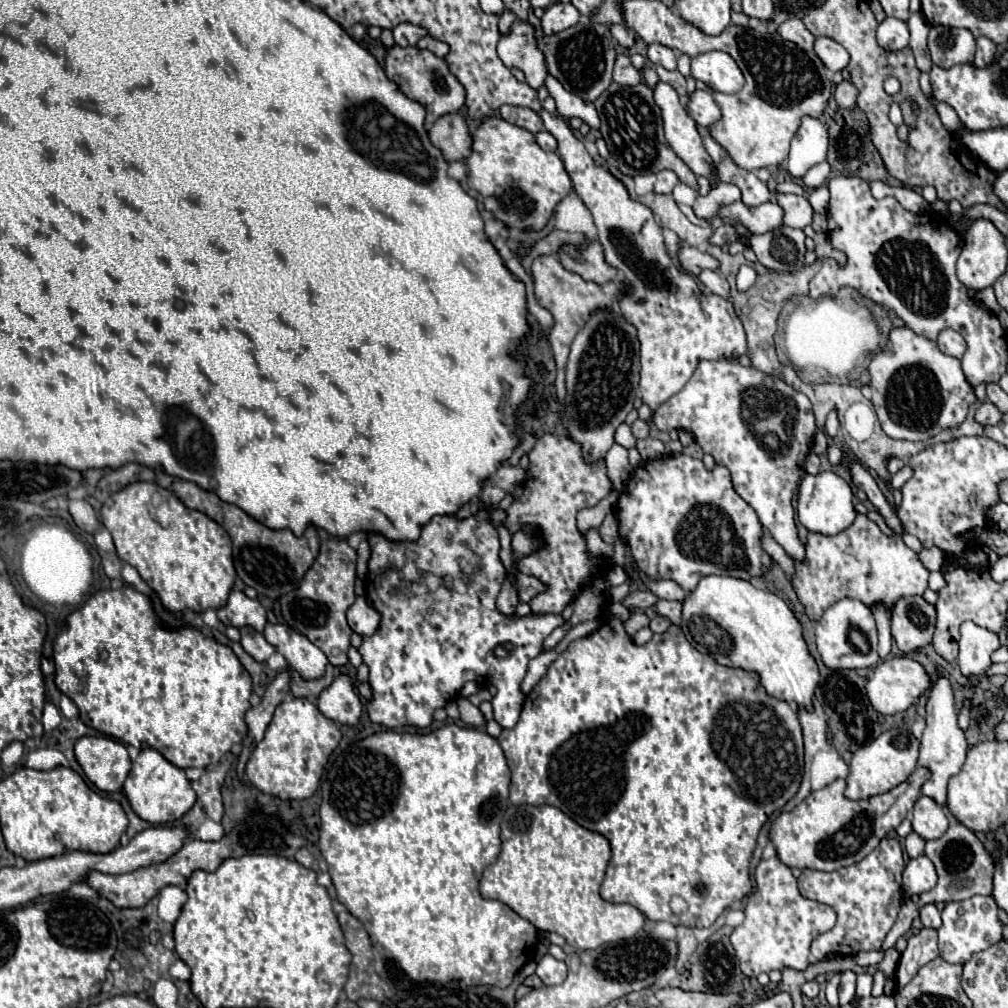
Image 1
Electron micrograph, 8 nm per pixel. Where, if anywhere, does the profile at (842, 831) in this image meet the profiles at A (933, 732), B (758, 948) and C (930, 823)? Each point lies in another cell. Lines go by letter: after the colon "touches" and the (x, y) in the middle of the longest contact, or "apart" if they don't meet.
A: touches (926, 779)
B: touches (783, 862)
C: touches (914, 805)

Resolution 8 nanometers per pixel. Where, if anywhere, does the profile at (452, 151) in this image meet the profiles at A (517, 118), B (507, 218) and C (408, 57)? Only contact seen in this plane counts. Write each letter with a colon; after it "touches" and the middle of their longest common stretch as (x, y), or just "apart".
A: apart
B: touches (470, 147)
C: touches (441, 116)

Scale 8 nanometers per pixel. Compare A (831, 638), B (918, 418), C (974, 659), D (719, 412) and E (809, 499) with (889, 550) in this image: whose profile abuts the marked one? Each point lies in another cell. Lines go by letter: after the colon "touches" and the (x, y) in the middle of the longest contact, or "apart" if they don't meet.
A: touches (843, 598)
B: apart
C: apart
D: touches (804, 554)
E: touches (837, 532)

